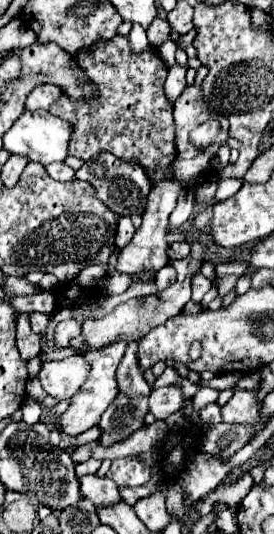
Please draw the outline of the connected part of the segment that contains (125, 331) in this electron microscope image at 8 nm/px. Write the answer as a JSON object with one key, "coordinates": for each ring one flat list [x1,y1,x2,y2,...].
{"coordinates":[[199,239,193,241,193,251,191,251,189,257,171,261,171,265,177,269,177,281,175,281,173,287,169,287,161,295,151,294,143,298,129,299,127,303,121,303,119,307,115,307,101,321,85,319,83,321,83,335,79,335,79,339,73,339,71,345,77,347,77,349,79,347,85,347,85,349,100,349,101,347,105,347,105,345,109,345,109,343,114,343,121,339,131,343,133,339,139,339,141,335,149,333,153,327,157,327,157,325,165,323,167,319,179,315,181,309,183,309,183,305,191,299,191,279,193,279,193,275,197,275,201,271,201,265,205,263,203,255,205,255,205,245]]}

